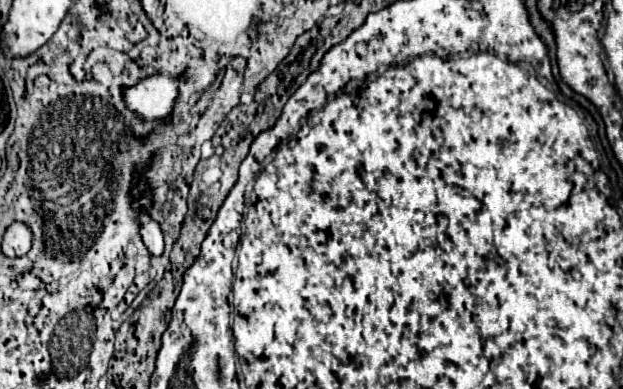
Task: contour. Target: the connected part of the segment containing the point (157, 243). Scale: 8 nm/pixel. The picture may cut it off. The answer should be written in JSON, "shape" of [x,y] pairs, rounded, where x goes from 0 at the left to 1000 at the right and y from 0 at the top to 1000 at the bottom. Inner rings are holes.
{"shape":[[[225,553],[228,568],[228,620],[244,656],[260,656],[263,645],[263,604],[250,568],[241,568],[238,553]]]}

